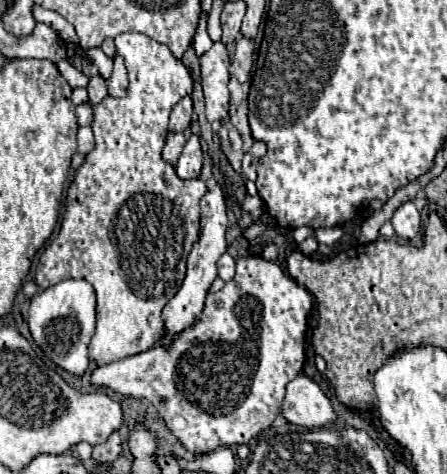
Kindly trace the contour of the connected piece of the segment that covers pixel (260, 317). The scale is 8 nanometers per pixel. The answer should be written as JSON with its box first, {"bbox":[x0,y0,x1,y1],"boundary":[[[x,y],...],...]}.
{"bbox":[91,257,311,455],"boundary":[[[241,257],[235,277],[221,291],[207,295],[199,321],[185,329],[171,347],[157,345],[145,353],[97,367],[91,373],[91,387],[109,387],[125,397],[151,401],[169,431],[195,455],[209,453],[219,445],[249,443],[275,421],[285,385],[303,369],[307,315],[311,307],[311,293],[283,273],[277,263],[263,257]]]}

